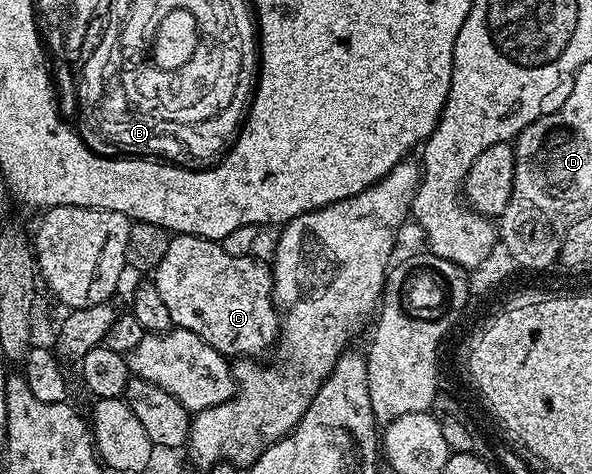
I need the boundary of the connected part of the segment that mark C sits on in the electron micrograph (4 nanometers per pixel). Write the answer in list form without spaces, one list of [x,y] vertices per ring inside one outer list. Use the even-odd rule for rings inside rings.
[[[179,233],[170,236],[169,246],[167,247],[167,255],[163,255],[163,259],[159,259],[157,268],[152,270],[151,280],[153,285],[159,291],[163,303],[167,306],[167,311],[171,311],[171,319],[174,326],[178,329],[186,329],[195,335],[199,335],[199,339],[203,339],[211,347],[215,347],[215,351],[224,353],[229,359],[257,359],[260,353],[265,353],[274,348],[275,342],[279,336],[279,314],[277,306],[273,303],[273,274],[268,264],[260,265],[259,262],[253,261],[252,256],[232,257],[224,251],[221,243],[208,241],[206,237],[196,237],[190,233]]]

